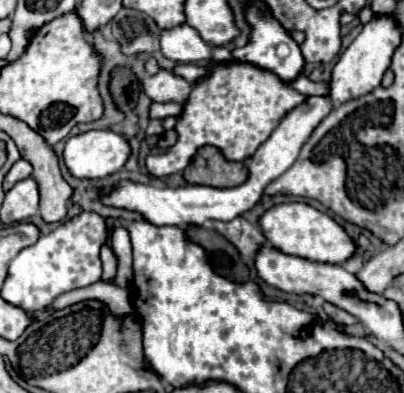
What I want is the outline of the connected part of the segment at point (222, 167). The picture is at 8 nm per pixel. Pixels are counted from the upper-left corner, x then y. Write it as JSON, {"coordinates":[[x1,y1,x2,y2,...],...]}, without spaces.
{"coordinates":[[204,145,196,151,190,165,184,169,184,179,196,185,210,187,238,187,246,181,244,163,228,161,220,149]]}

